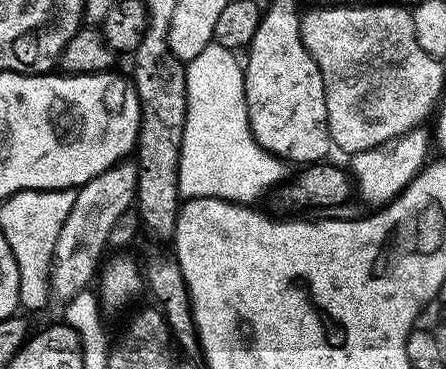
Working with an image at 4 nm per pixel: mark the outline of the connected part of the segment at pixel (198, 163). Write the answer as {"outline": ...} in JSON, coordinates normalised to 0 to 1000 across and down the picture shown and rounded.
{"outline":[[[469,114],[428,165],[417,168],[419,322],[413,328],[410,388],[404,404],[401,507],[408,537],[491,537],[565,553],[590,523],[630,493],[641,439],[603,415],[578,390],[561,355],[554,312],[547,179],[538,157],[513,130],[487,114]]]}

